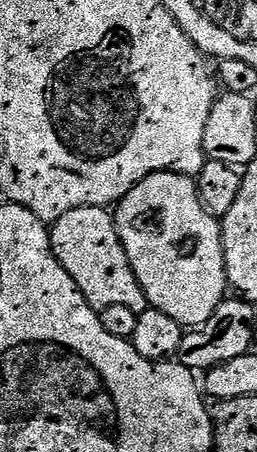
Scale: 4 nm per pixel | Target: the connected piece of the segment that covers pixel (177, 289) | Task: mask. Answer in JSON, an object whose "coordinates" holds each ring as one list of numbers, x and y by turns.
{"coordinates":[[167,170,146,176,115,207,114,217,118,236,126,248,126,256,134,268,134,276,138,276,138,284,142,284,142,292,146,292,148,306,158,312,166,312,166,316,178,320,185,328,200,326,225,301,228,285,228,269,224,263,224,231,221,219,214,217,205,208,195,181,187,174,175,174]]}

